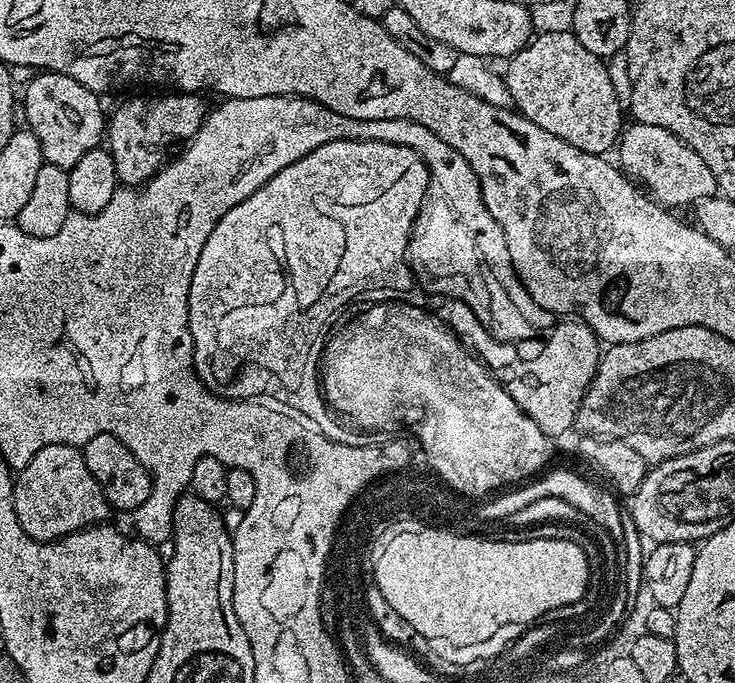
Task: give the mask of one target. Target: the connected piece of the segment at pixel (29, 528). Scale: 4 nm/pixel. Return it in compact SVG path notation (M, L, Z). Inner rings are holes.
M70 444L42 446L26 466L15 473L12 485L14 514L22 522L22 530L41 542L58 540L72 532L80 532L109 519L110 505L84 460L83 451Z

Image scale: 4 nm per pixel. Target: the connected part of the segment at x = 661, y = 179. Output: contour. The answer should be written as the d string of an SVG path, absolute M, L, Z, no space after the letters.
M629 123L621 131L618 141L618 164L621 169L637 185L643 186L648 195L661 206L672 210L680 210L683 204L694 206L707 196L717 195L718 189L714 174L710 174L710 166L679 140L670 130L662 130L662 126L646 126L645 124Z

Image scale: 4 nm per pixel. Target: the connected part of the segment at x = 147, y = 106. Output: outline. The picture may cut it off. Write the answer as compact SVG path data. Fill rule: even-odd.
M190 92L168 95L172 96L152 96L149 100L136 96L118 105L107 117L106 147L114 158L116 178L121 185L139 186L155 176L168 163L171 148L191 140L202 126L206 107L199 95Z

